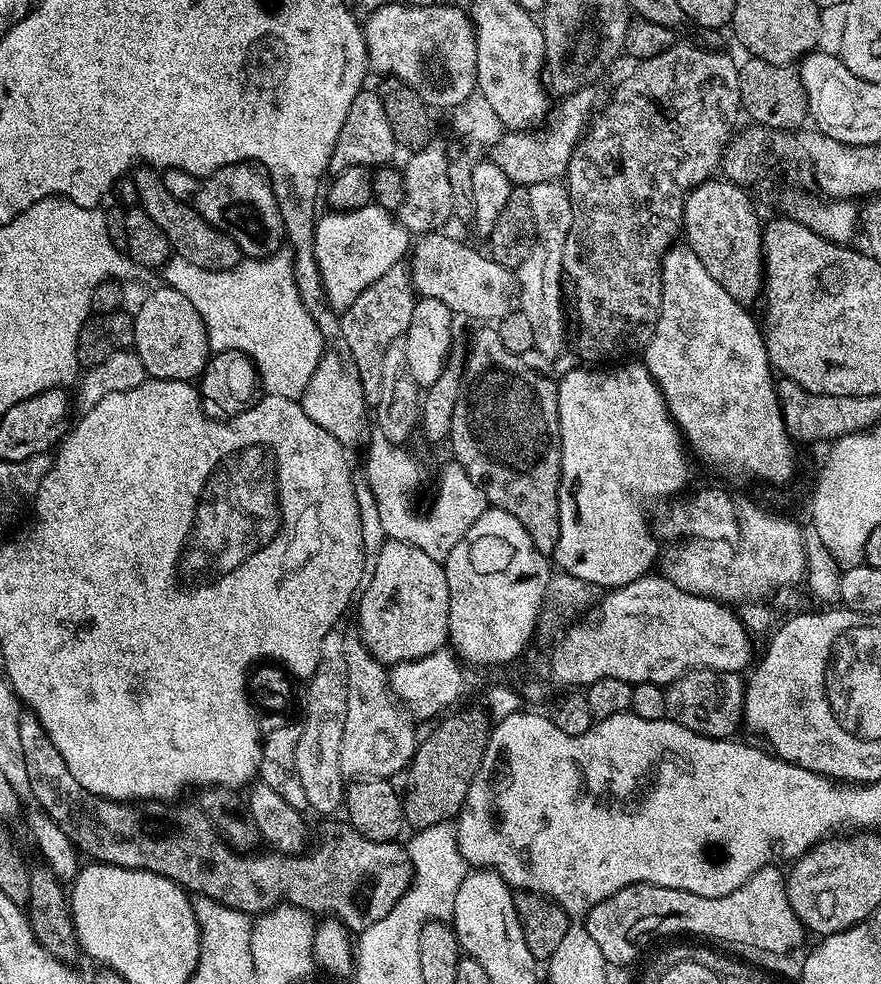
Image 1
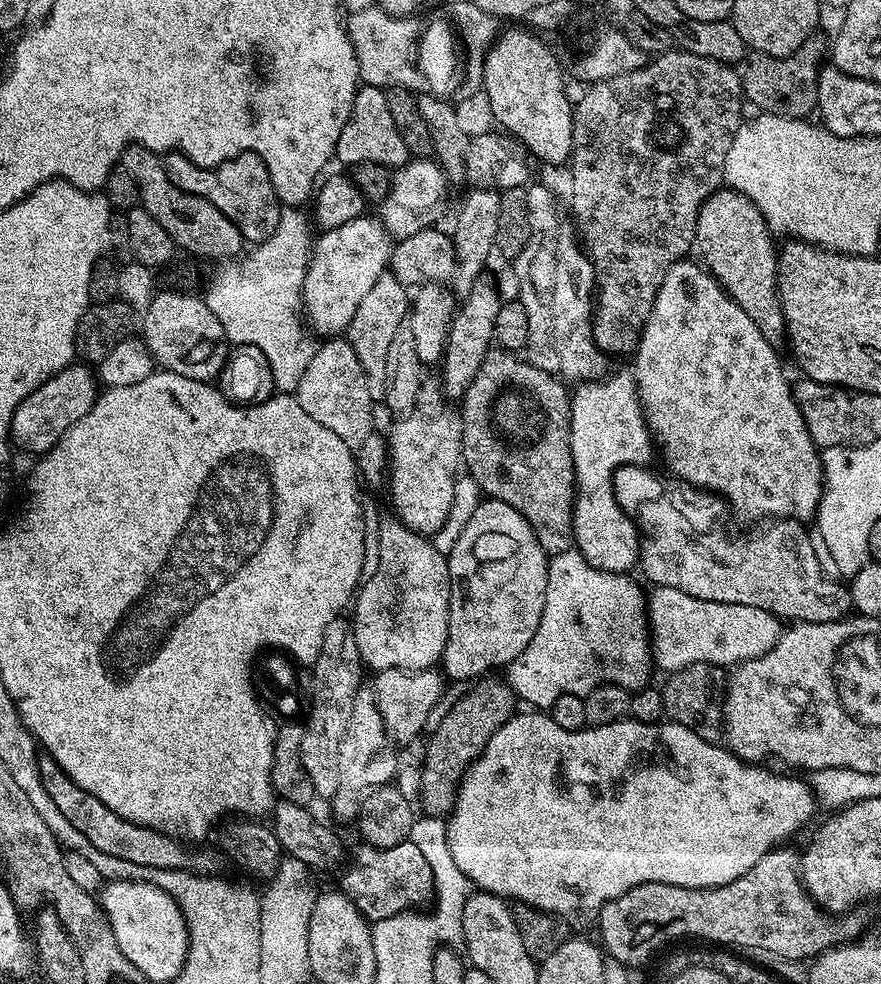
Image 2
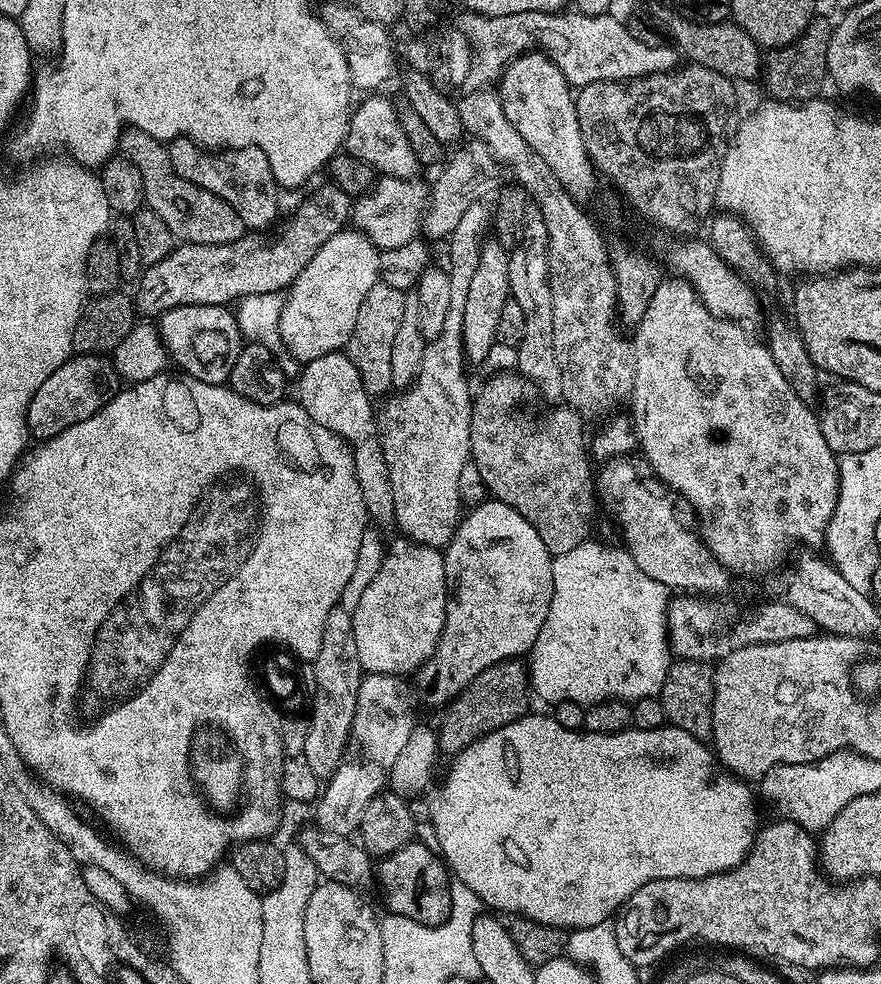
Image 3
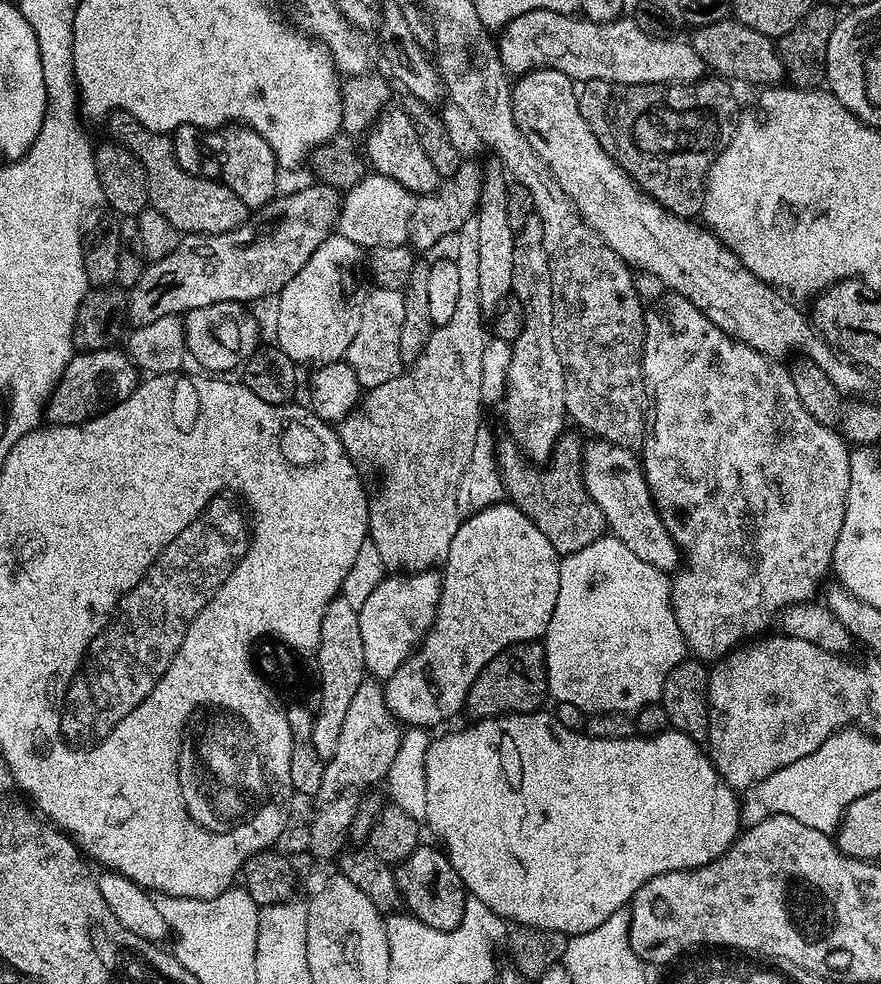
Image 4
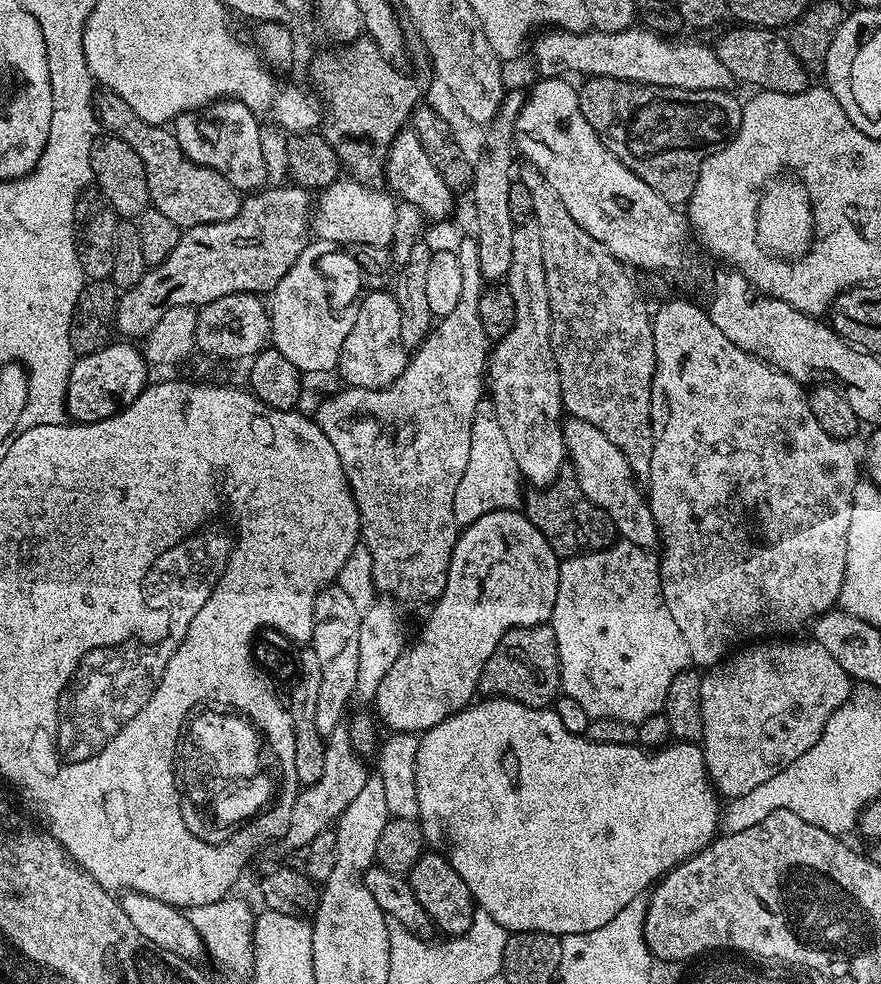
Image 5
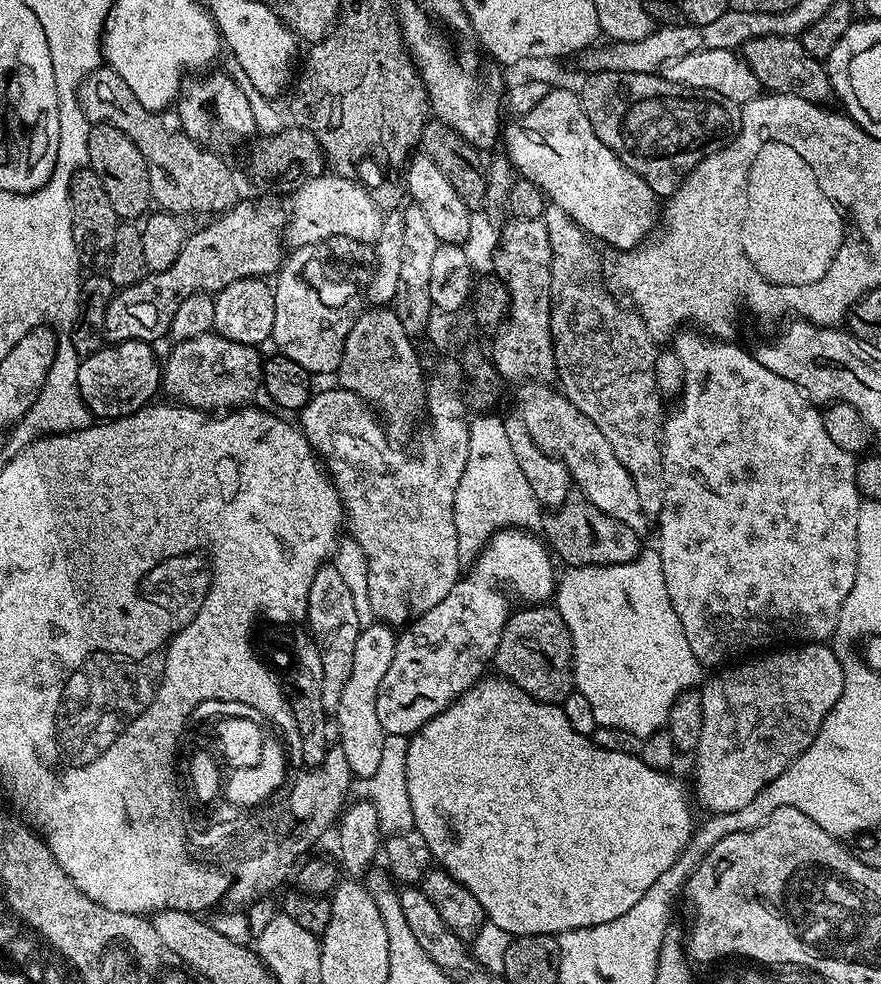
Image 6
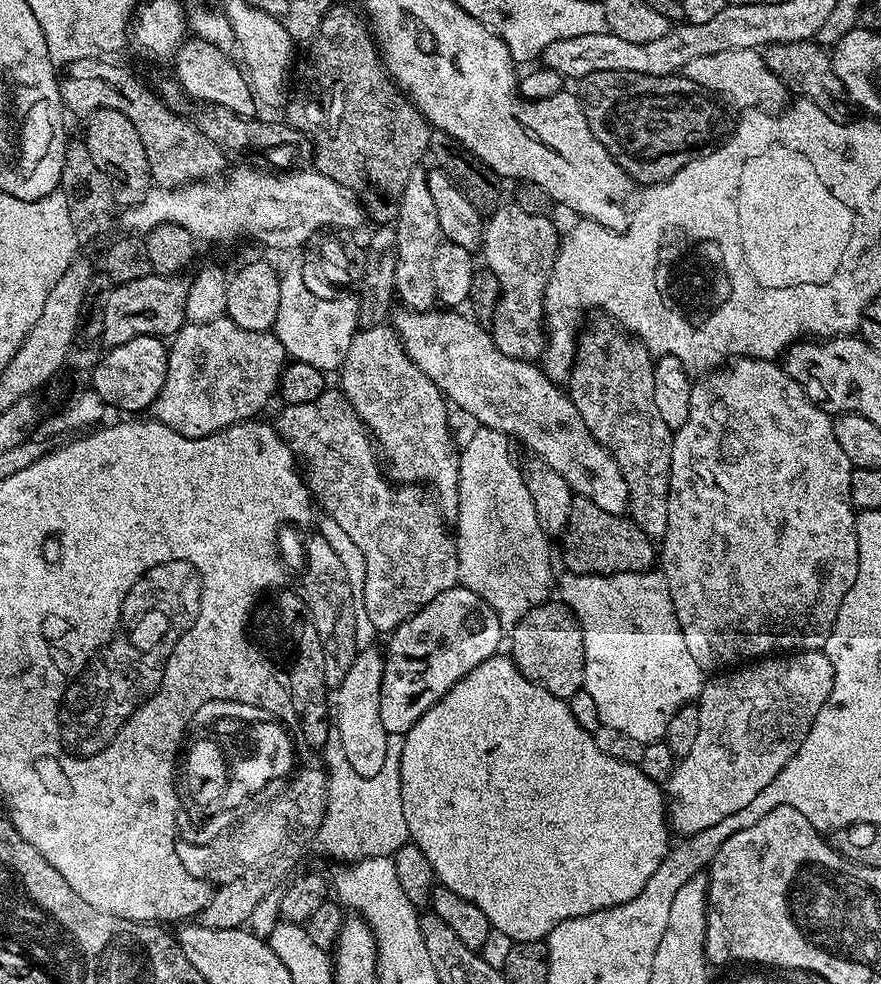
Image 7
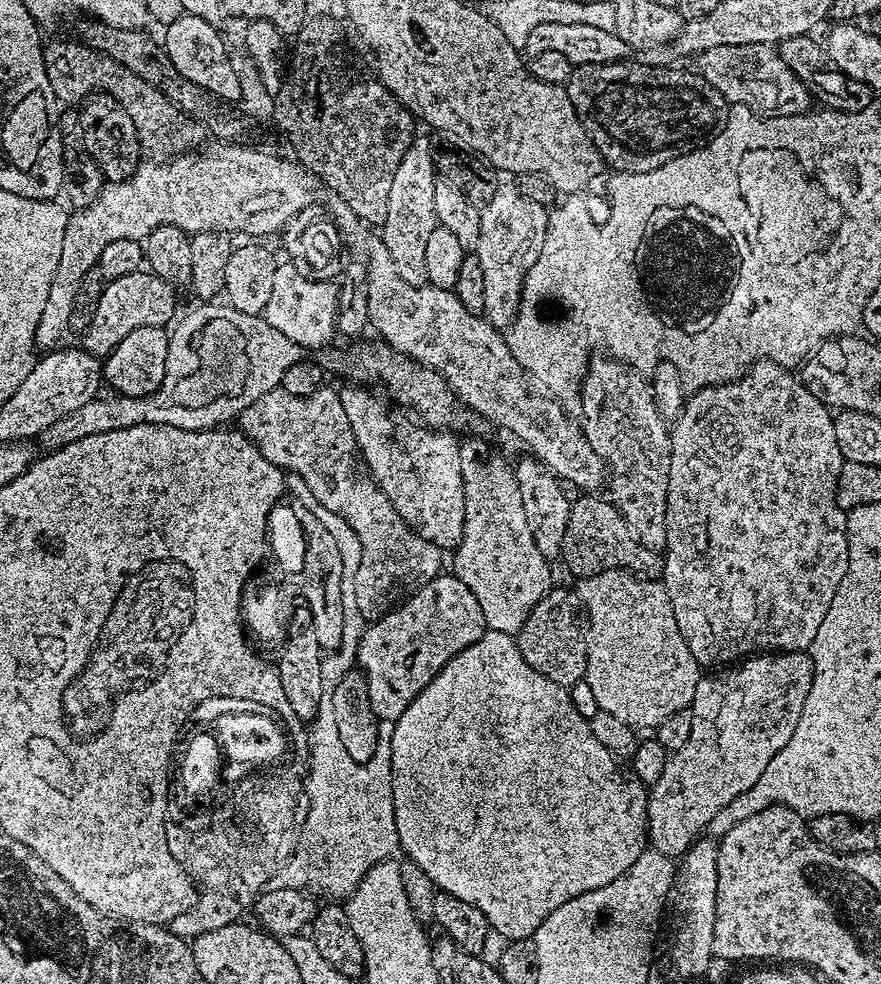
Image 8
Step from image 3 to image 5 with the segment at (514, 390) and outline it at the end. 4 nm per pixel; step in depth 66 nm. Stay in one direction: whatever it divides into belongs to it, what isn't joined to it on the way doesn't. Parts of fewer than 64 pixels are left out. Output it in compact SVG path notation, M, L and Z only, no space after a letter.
M571 470L560 473L560 477L549 488L537 488L523 497L522 511L528 521L538 526L540 533L550 542L557 556L581 556L598 548L608 547L614 536L611 518L601 510L578 486L576 474Z

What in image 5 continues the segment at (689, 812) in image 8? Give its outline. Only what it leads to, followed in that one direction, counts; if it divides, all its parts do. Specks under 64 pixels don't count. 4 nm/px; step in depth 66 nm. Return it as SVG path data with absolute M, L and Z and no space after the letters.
M800 638L753 643L747 650L713 664L701 675L704 769L721 797L750 794L750 790L762 786L762 782L770 782L774 774L790 766L794 758L802 758L824 733L830 714L841 708L852 694L853 681L821 644L811 638L796 639Z

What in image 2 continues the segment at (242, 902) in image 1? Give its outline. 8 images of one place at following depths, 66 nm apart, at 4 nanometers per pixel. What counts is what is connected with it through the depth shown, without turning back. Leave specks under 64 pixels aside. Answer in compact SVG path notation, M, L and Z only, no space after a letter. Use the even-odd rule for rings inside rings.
M41 755L38 761L40 780L44 783L46 794L50 794L50 798L54 798L54 806L58 806L58 810L62 810L66 822L70 822L70 826L74 826L74 830L78 830L78 834L86 836L86 842L90 842L90 846L102 850L102 854L110 854L114 858L122 858L126 862L134 862L138 866L150 866L158 870L199 869L196 867L200 864L200 856L188 849L191 847L185 846L176 837L168 836L165 832L156 832L152 828L124 820L118 814L114 814L114 810L110 810L110 806L98 802L98 798L94 798L94 794L82 790L82 786L75 784L60 769L58 762L52 760L51 756ZM410 839L390 849L360 846L352 856L352 865L346 868L343 869L343 891L369 922L394 918L394 914L420 910L433 903L437 873L432 873L434 865L426 862L422 850Z

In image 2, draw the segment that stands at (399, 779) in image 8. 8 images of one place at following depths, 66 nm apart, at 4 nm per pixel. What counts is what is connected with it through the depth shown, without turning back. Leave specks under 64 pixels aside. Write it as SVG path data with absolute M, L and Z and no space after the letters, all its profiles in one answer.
M524 710L519 714L514 714L510 719L502 725L490 738L490 742L485 746L483 754L468 767L468 773L460 782L460 790L456 793L456 804L453 806L450 815L447 817L448 841L450 842L450 854L454 857L451 867L462 870L462 874L466 874L466 878L472 880L473 885L479 891L489 892L495 896L502 896L509 902L516 904L529 904L538 910L550 913L551 916L558 916L566 921L570 926L576 924L588 924L599 917L601 910L606 906L606 902L610 902L614 898L618 898L622 894L626 894L634 886L642 886L650 882L662 882L670 886L686 886L687 888L717 888L718 886L726 886L730 882L734 882L742 874L746 874L746 870L750 870L750 866L754 866L754 862L758 862L758 858L762 858L767 852L771 852L773 848L783 845L815 812L818 812L818 801L812 794L809 781L807 779L799 780L796 776L783 776L780 772L771 772L770 769L764 768L768 766L757 766L755 763L740 760L735 754L729 752L727 747L721 746L719 743L711 740L703 740L698 738L698 734L694 734L694 730L686 730L686 726L681 724L673 724L671 722L661 722L659 724L647 724L646 722L638 722L631 718L619 720L618 722L610 722L610 726L598 726L597 728L582 727L576 732L570 730L562 730L562 726L558 726L558 722L554 722L551 715L545 714L540 710Z

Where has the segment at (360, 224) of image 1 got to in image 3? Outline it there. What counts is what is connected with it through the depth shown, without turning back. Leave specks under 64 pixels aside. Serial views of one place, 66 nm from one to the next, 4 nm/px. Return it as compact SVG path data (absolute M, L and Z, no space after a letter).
M345 230L334 234L298 278L287 289L284 309L280 319L280 343L300 362L320 358L331 352L341 351L354 334L354 322L358 322L358 310L362 310L362 298L378 282L381 249L370 242L359 230Z

